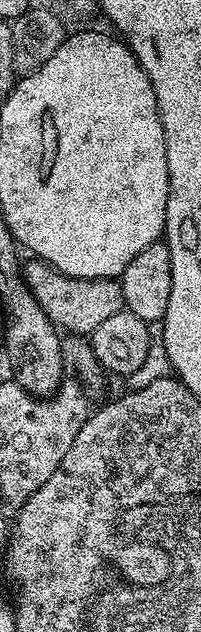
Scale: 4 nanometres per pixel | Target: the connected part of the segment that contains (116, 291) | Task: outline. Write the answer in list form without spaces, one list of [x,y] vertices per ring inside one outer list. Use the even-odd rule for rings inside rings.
[[[28,258],[22,264],[21,274],[33,297],[45,309],[49,321],[60,332],[72,331],[75,337],[90,336],[97,325],[102,325],[113,313],[124,310],[123,294],[118,282],[113,279],[78,279],[61,274],[56,267],[51,267],[41,259]]]

